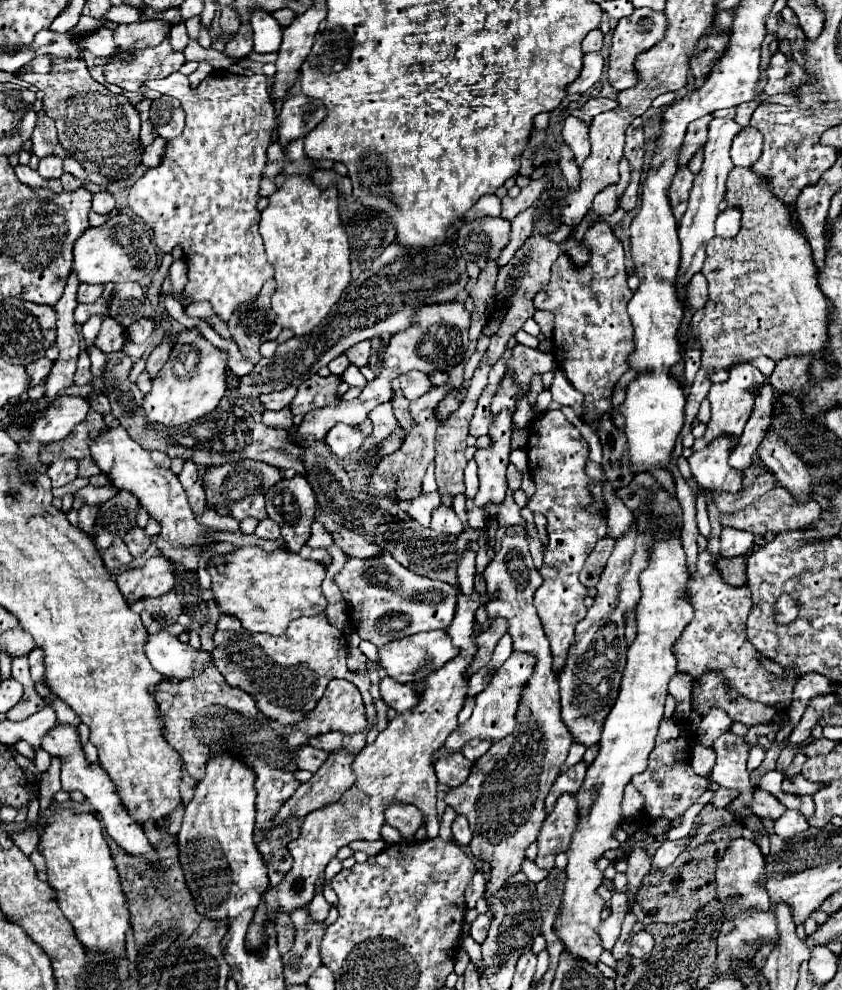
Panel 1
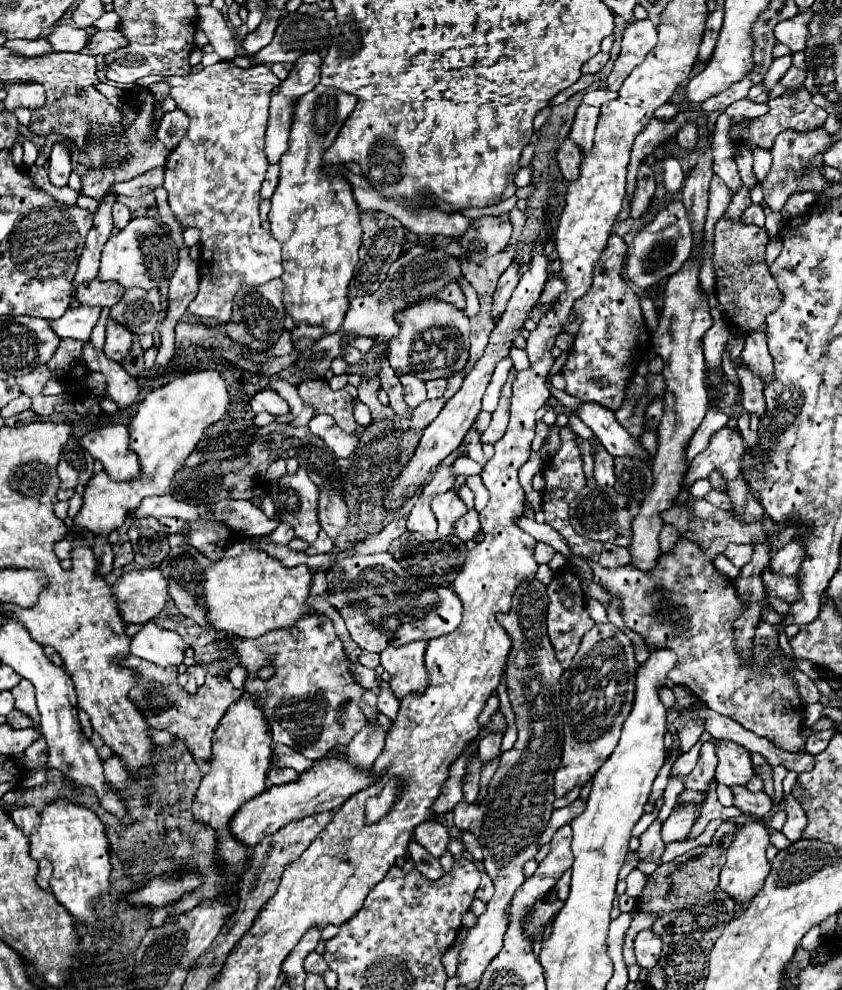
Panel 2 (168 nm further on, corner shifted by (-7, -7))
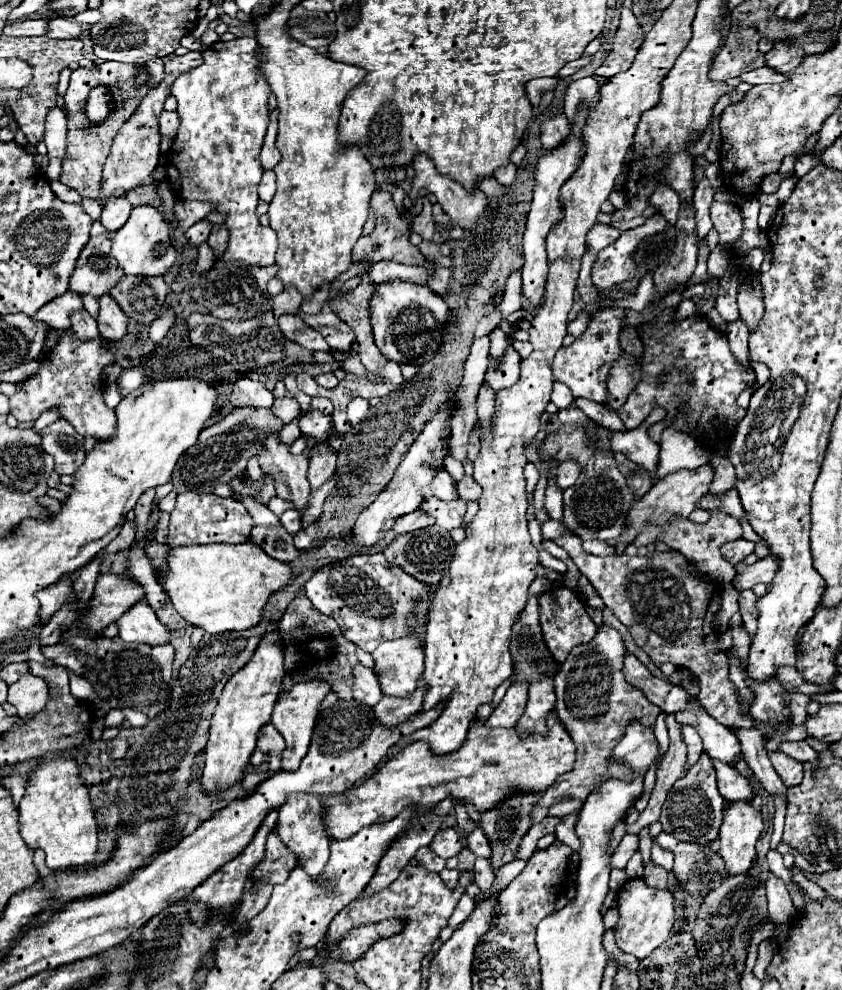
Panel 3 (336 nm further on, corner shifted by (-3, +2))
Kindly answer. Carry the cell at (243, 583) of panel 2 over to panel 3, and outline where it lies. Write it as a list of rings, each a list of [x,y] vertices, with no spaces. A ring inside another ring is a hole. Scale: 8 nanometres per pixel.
[[[211,544],[211,546],[177,546],[169,552],[169,568],[161,572],[163,588],[169,594],[173,608],[193,626],[201,626],[209,634],[243,632],[261,622],[261,612],[273,592],[287,586],[293,578],[293,568],[287,562],[267,556],[257,544]]]

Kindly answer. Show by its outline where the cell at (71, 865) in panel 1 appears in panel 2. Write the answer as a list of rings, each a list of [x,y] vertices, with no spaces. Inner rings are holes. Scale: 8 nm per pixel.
[[[57,799],[41,811],[41,823],[35,827],[29,839],[31,857],[47,859],[53,865],[51,891],[57,897],[57,901],[85,925],[89,927],[103,925],[103,921],[95,917],[95,911],[91,907],[93,897],[109,889],[111,873],[109,843],[105,837],[105,827],[99,821],[99,817],[83,805]]]

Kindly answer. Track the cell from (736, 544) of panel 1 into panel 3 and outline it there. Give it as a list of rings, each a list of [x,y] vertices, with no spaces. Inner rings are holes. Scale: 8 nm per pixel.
[[[739,538],[739,540],[733,540],[733,542],[725,542],[721,546],[721,552],[723,552],[723,558],[729,560],[731,564],[737,564],[741,562],[745,556],[749,556],[753,552],[755,544],[745,540],[745,538]]]

